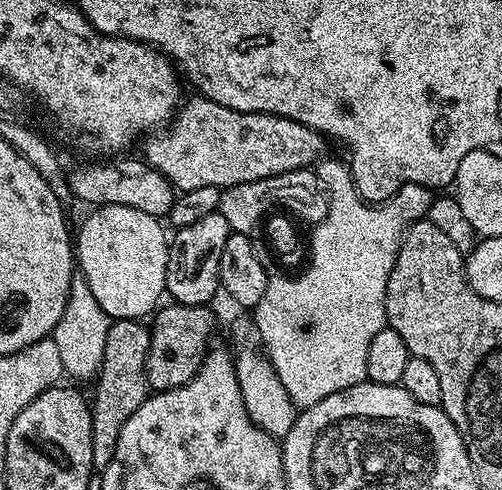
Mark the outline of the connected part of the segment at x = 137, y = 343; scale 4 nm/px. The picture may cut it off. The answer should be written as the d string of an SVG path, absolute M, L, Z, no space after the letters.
M137 319L132 320L114 320L110 324L107 347L103 347L103 367L98 371L92 386L91 459L93 468L97 471L104 471L107 463L111 463L115 455L115 443L119 443L119 431L123 431L123 423L127 423L127 419L131 419L131 415L139 411L139 407L151 393L149 386L145 384L149 325Z

